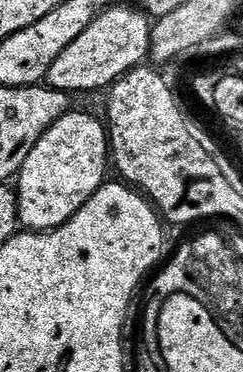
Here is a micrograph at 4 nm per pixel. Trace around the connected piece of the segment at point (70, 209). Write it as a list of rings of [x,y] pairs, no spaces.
[[[71,110],[32,146],[32,154],[24,158],[24,166],[16,177],[23,229],[51,232],[75,216],[102,187],[107,179],[108,132],[99,120],[86,112]]]

